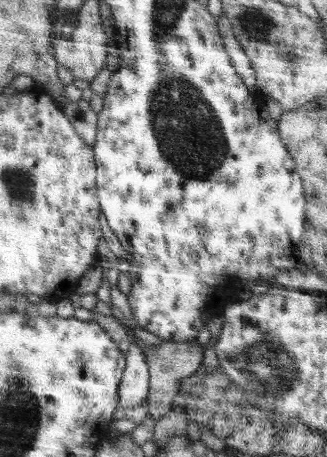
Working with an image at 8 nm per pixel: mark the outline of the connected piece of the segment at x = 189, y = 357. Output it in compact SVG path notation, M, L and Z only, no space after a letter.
M197 340L184 342L163 342L145 349L145 359L149 366L149 392L145 405L148 407L147 416L154 422L171 413L173 400L179 392L179 383L192 376L201 366L204 347Z

